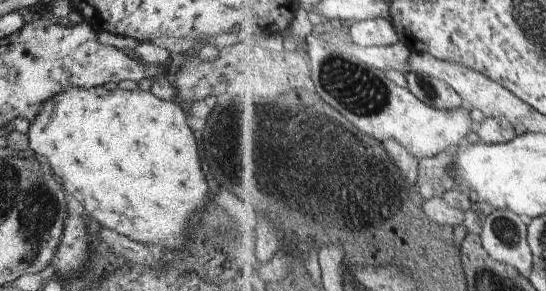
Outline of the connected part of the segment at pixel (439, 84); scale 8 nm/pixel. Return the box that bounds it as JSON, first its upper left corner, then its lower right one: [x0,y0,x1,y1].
[406,71,463,110]

